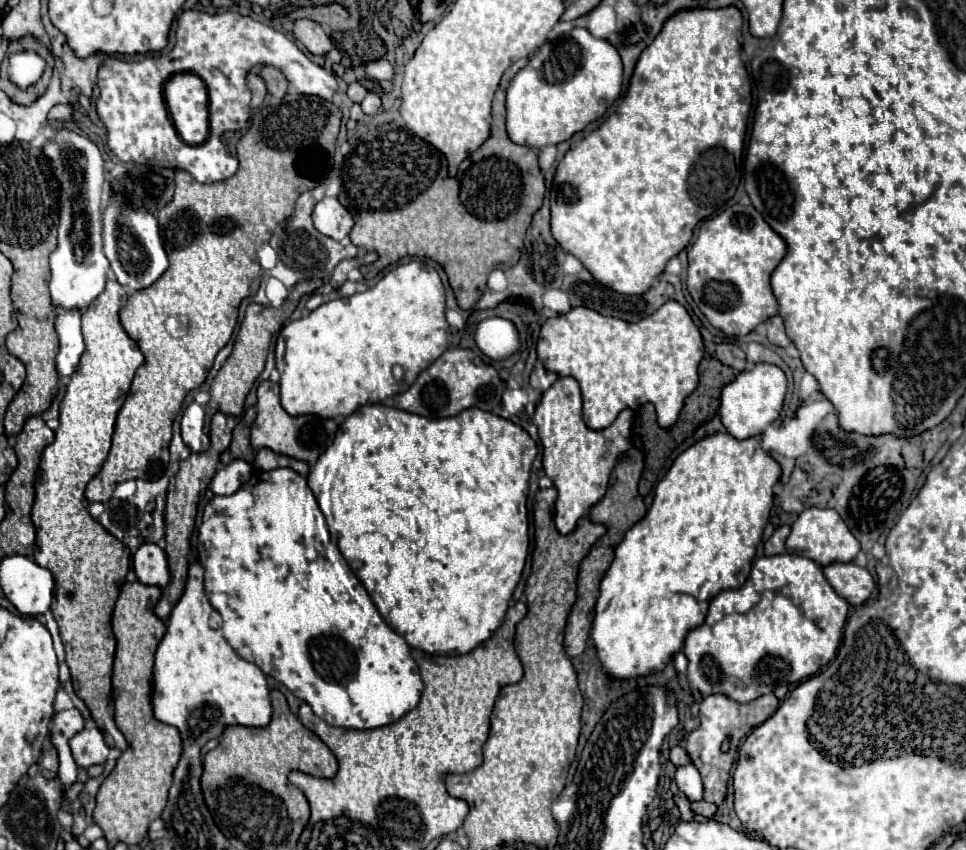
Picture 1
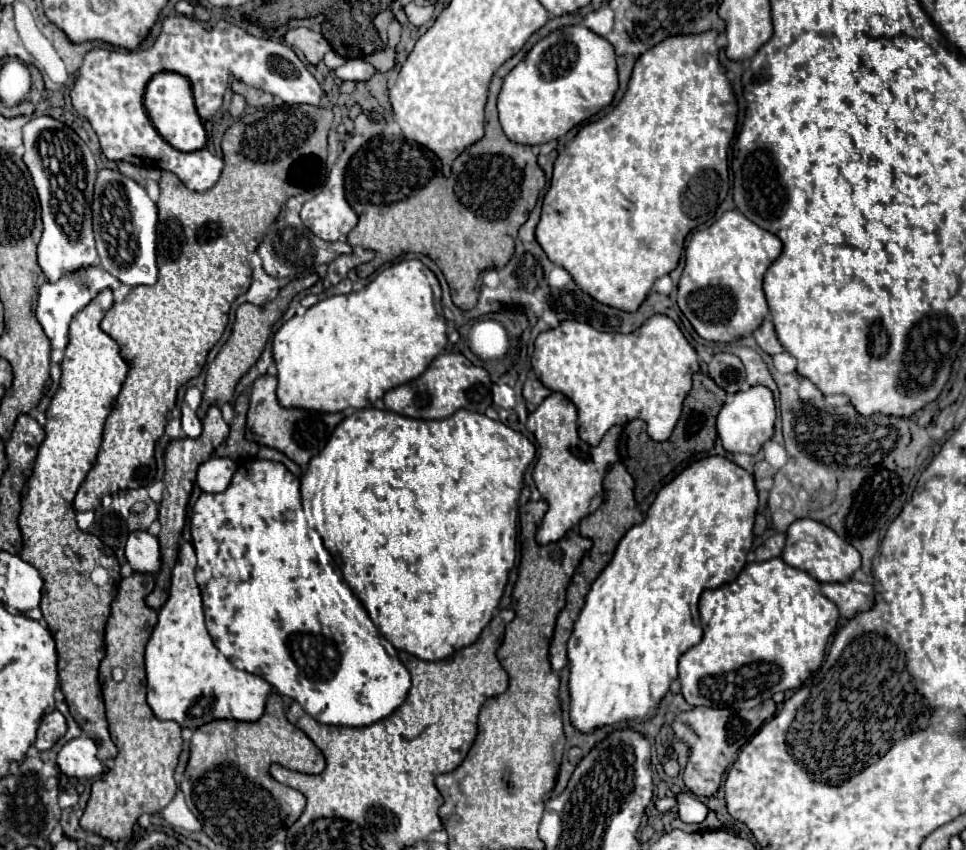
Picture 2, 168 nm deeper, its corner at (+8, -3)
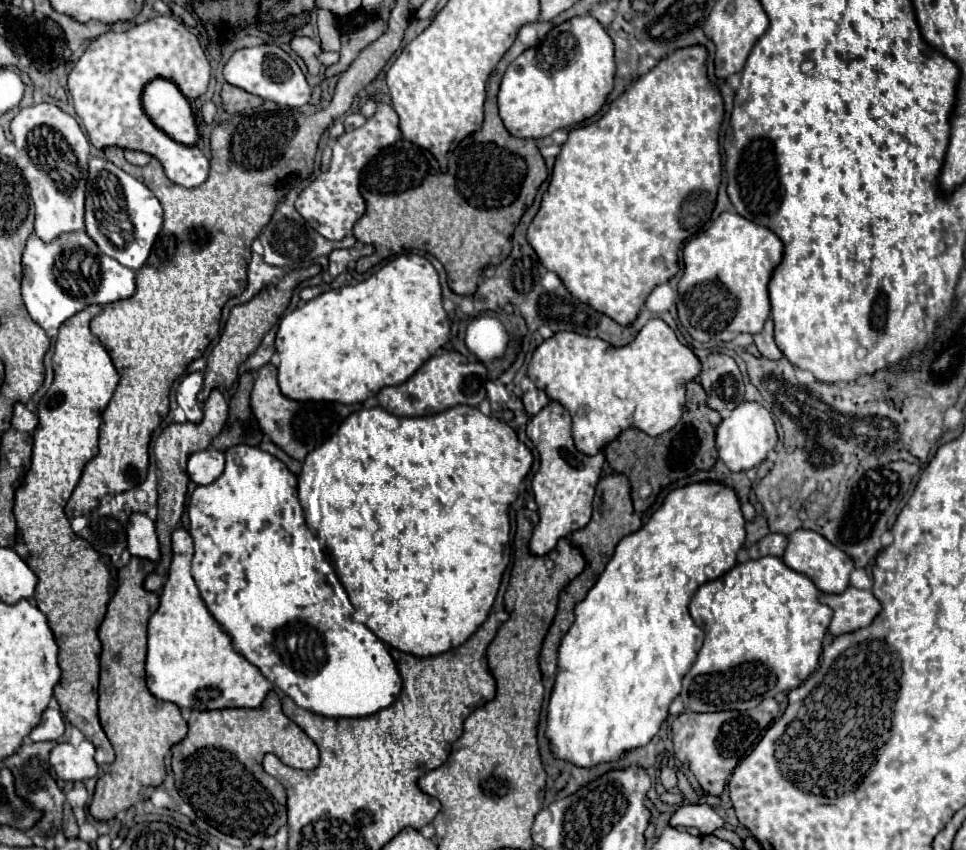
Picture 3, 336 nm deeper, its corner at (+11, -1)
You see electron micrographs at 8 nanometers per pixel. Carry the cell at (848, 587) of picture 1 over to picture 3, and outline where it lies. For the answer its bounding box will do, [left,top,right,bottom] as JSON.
[820,586,880,636]

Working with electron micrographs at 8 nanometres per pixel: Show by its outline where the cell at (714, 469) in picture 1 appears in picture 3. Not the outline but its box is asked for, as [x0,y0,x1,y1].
[546,482,746,768]

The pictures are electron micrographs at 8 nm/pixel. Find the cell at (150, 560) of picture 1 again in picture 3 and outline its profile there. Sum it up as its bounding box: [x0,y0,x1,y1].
[128,512,160,562]

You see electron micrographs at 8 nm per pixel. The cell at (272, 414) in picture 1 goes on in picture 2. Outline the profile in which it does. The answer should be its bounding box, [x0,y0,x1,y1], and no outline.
[247,376,343,468]

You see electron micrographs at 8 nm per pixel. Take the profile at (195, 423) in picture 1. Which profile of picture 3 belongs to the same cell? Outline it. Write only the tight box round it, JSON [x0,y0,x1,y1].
[176,372,202,422]

